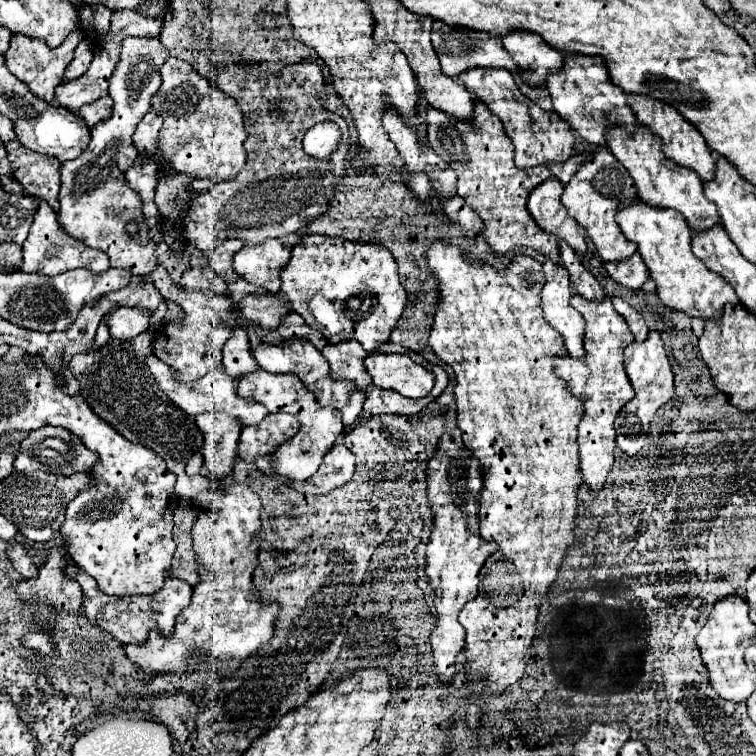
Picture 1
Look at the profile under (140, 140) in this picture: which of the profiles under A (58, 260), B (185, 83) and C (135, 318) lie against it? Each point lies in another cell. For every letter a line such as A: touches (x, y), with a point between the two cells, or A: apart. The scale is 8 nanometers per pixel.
A: apart
B: touches (159, 130)
C: apart

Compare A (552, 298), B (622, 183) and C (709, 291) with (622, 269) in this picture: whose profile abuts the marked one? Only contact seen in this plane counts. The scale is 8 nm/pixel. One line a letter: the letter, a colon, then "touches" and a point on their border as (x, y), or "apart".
A: apart
B: touches (620, 259)
C: touches (644, 262)

